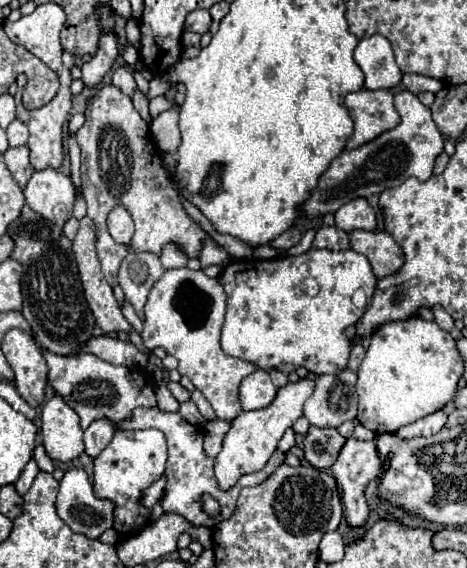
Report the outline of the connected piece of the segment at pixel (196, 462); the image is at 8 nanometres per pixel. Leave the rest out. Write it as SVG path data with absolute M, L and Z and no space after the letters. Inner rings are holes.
M136 408L136 412L132 414L132 420L126 420L124 424L118 424L118 428L126 430L126 428L132 428L132 430L144 430L144 428L158 428L164 432L166 440L168 440L168 464L166 464L166 488L164 488L164 500L162 500L162 508L166 512L176 512L180 516L184 516L186 520L190 520L192 524L202 524L202 526L216 526L220 520L226 520L230 514L232 514L232 506L236 504L236 498L238 498L238 492L244 488L244 486L256 486L260 482L264 482L282 462L284 462L284 454L282 452L274 452L274 456L270 458L270 462L256 474L246 474L238 480L238 484L228 490L228 492L222 492L218 488L218 482L214 478L214 470L212 470L212 462L214 460L208 460L208 456L204 456L204 448L202 448L202 430L196 430L196 426L188 424L178 412L164 412L160 408ZM202 494L212 494L220 506L222 506L222 512L218 518L212 518L208 514L204 514L200 510L200 496Z

